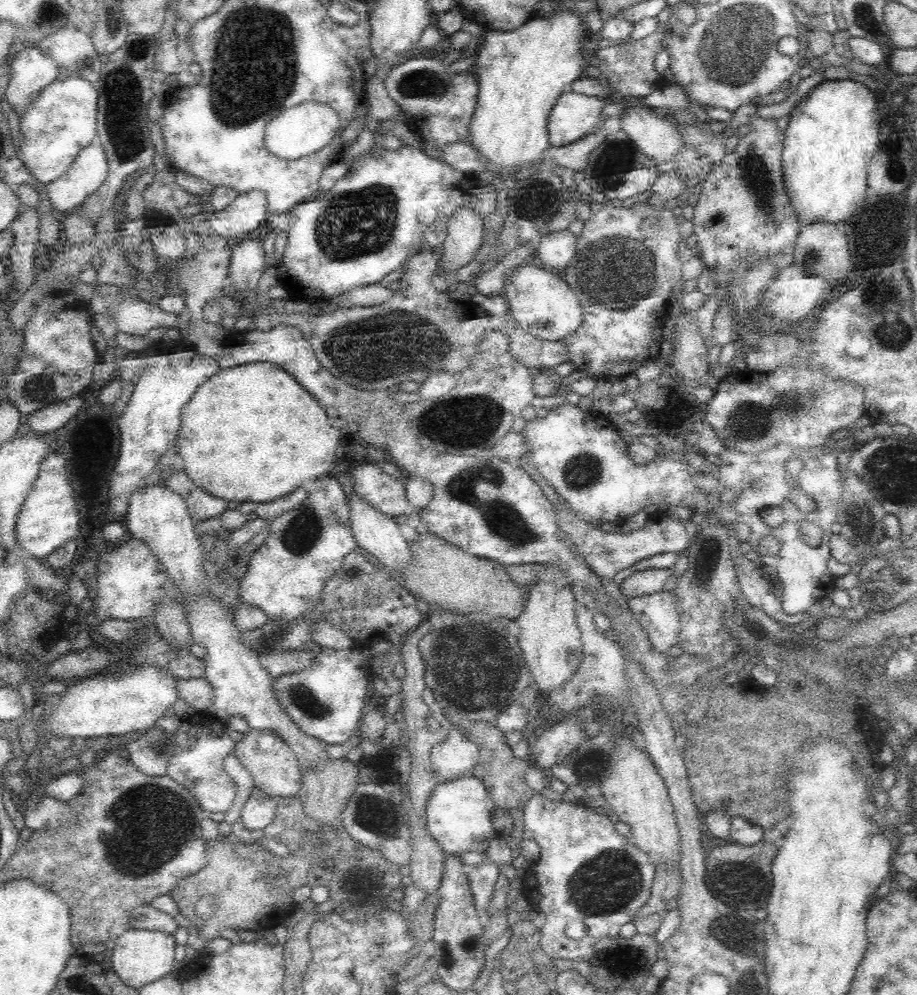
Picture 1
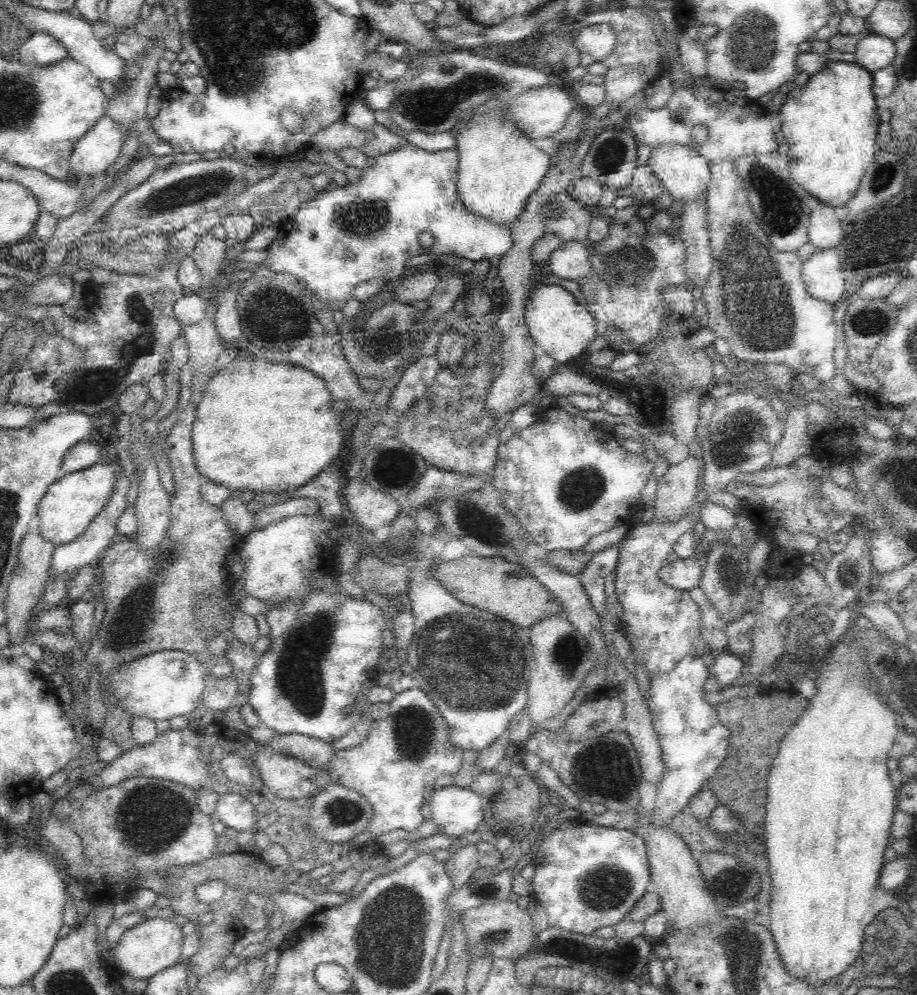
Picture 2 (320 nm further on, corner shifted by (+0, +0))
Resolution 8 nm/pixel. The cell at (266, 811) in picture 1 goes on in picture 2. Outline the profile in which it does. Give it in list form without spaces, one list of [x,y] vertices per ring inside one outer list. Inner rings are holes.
[[[238,793],[219,795],[214,818],[238,832],[253,834],[257,830],[257,814],[253,804]]]

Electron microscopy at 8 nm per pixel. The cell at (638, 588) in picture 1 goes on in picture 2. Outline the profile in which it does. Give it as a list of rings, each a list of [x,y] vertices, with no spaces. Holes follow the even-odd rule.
[[[696,556],[668,562],[658,570],[658,577],[667,586],[675,590],[690,591],[699,586],[702,576],[702,565]]]

